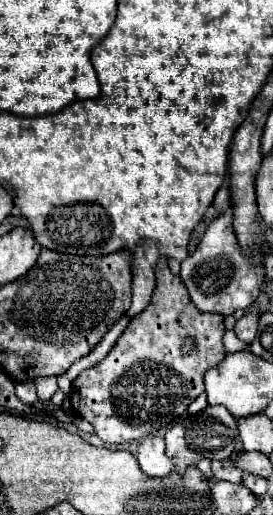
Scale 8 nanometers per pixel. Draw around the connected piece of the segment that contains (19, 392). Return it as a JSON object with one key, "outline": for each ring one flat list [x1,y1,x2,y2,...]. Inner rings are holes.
{"outline":[[18,382,18,384,16,384,16,396,18,396,24,404,30,404,30,406,38,400,36,388,34,388,32,382]]}

